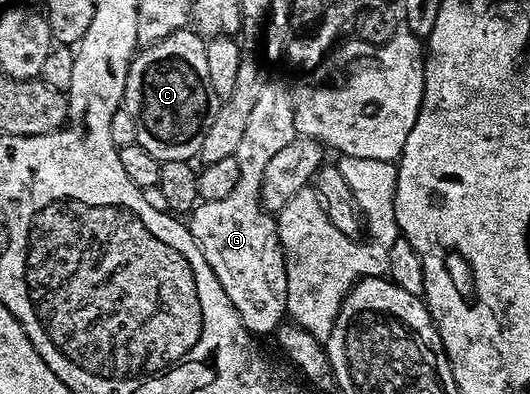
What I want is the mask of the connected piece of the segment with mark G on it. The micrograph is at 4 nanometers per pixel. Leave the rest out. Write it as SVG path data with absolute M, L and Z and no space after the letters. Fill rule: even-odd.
M276 80L262 88L260 99L246 124L246 133L238 143L238 184L223 200L200 202L186 218L188 231L194 236L206 264L218 276L218 284L230 296L242 324L257 336L275 335L288 313L286 264L280 243L278 222L260 202L262 172L266 163L298 135L294 128L293 91L279 86Z

